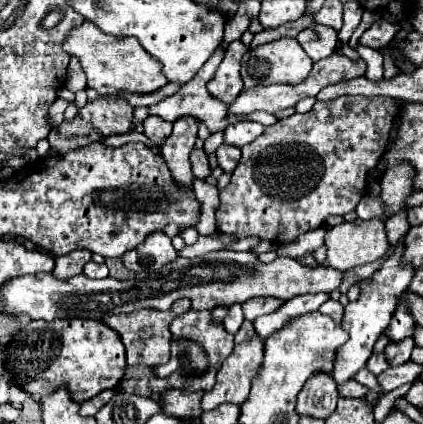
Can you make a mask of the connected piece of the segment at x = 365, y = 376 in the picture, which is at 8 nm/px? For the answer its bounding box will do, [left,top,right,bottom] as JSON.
[354,367,384,395]

